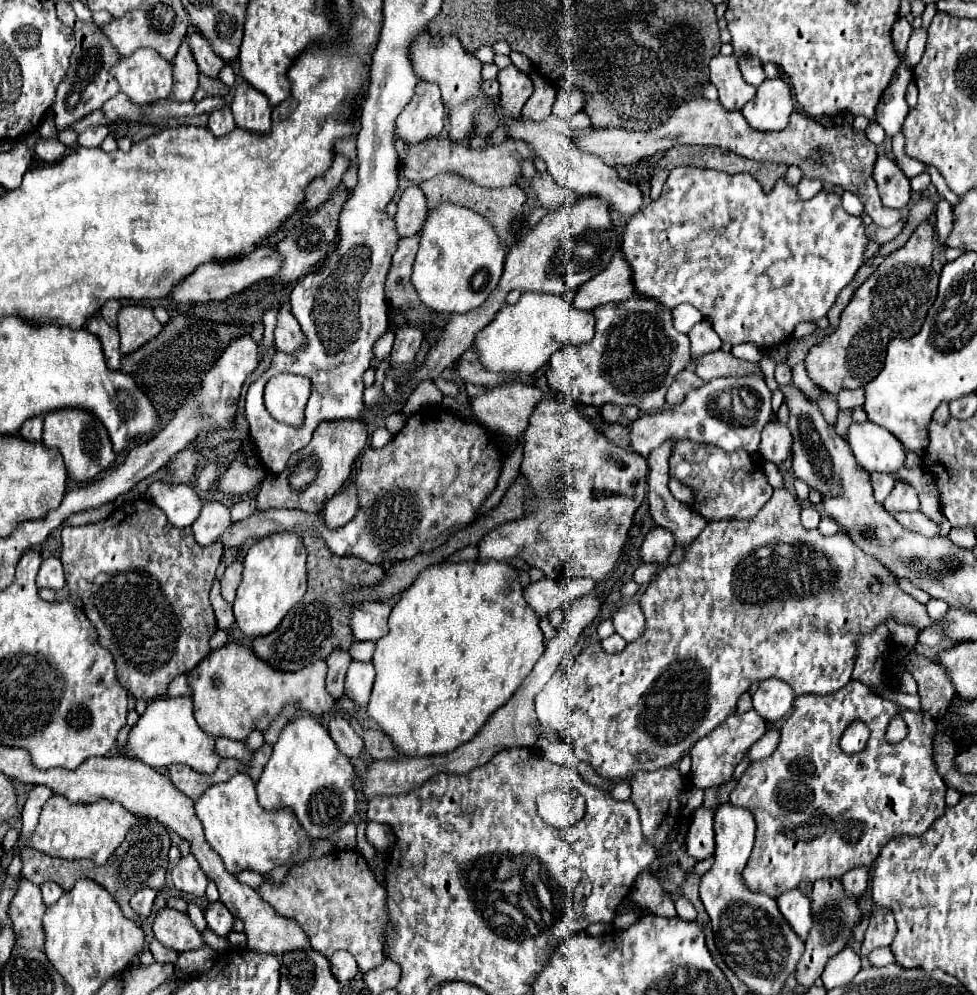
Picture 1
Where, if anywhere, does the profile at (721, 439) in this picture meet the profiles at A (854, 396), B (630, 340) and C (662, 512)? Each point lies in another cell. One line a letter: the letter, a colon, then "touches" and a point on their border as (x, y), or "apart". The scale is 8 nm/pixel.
A: apart
B: touches (651, 411)
C: touches (660, 445)

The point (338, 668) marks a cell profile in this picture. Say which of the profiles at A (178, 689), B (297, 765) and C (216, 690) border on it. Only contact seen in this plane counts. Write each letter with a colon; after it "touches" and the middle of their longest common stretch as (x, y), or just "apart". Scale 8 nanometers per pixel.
A: apart
B: apart
C: touches (325, 681)

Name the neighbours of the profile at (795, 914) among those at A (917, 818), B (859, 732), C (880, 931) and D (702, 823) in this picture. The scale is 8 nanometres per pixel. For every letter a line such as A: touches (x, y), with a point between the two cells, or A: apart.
A: touches (785, 891)
B: apart
C: apart
D: apart

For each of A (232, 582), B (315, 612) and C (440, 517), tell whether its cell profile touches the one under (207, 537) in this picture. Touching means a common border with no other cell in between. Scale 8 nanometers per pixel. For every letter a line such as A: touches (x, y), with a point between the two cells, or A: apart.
A: apart
B: apart
C: touches (225, 532)

